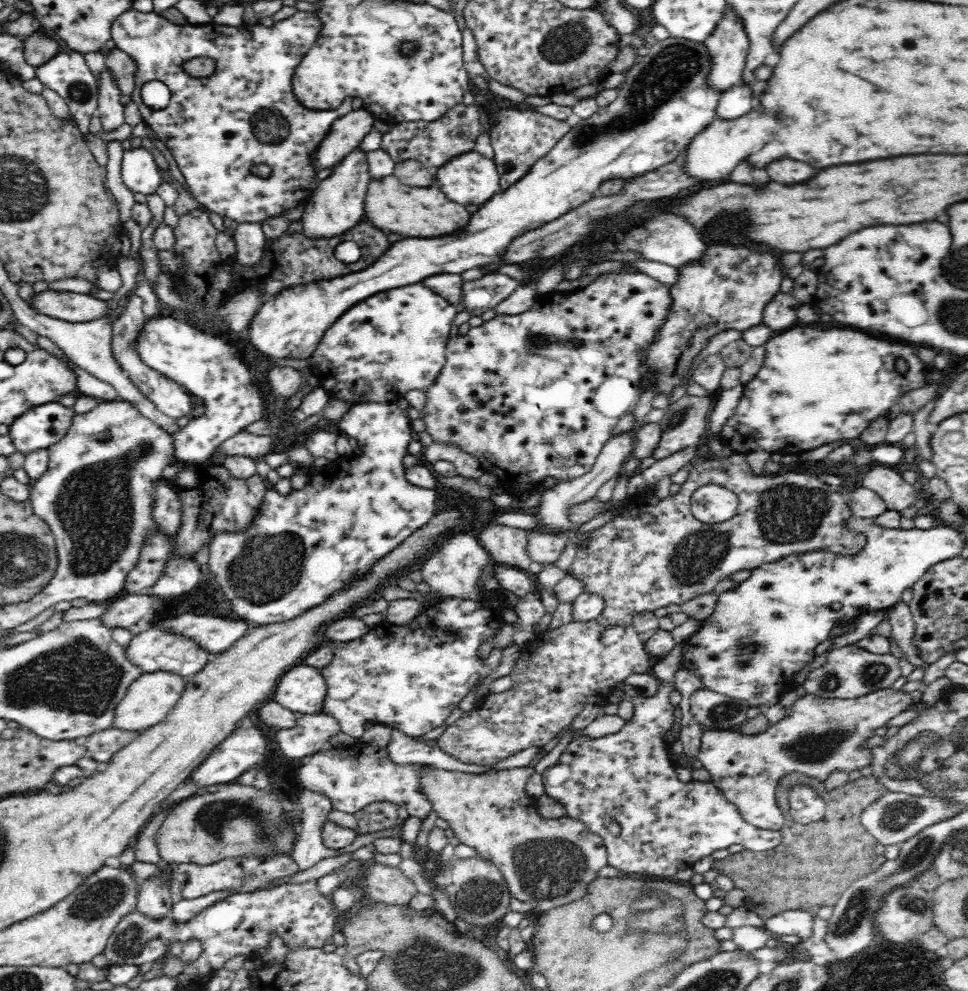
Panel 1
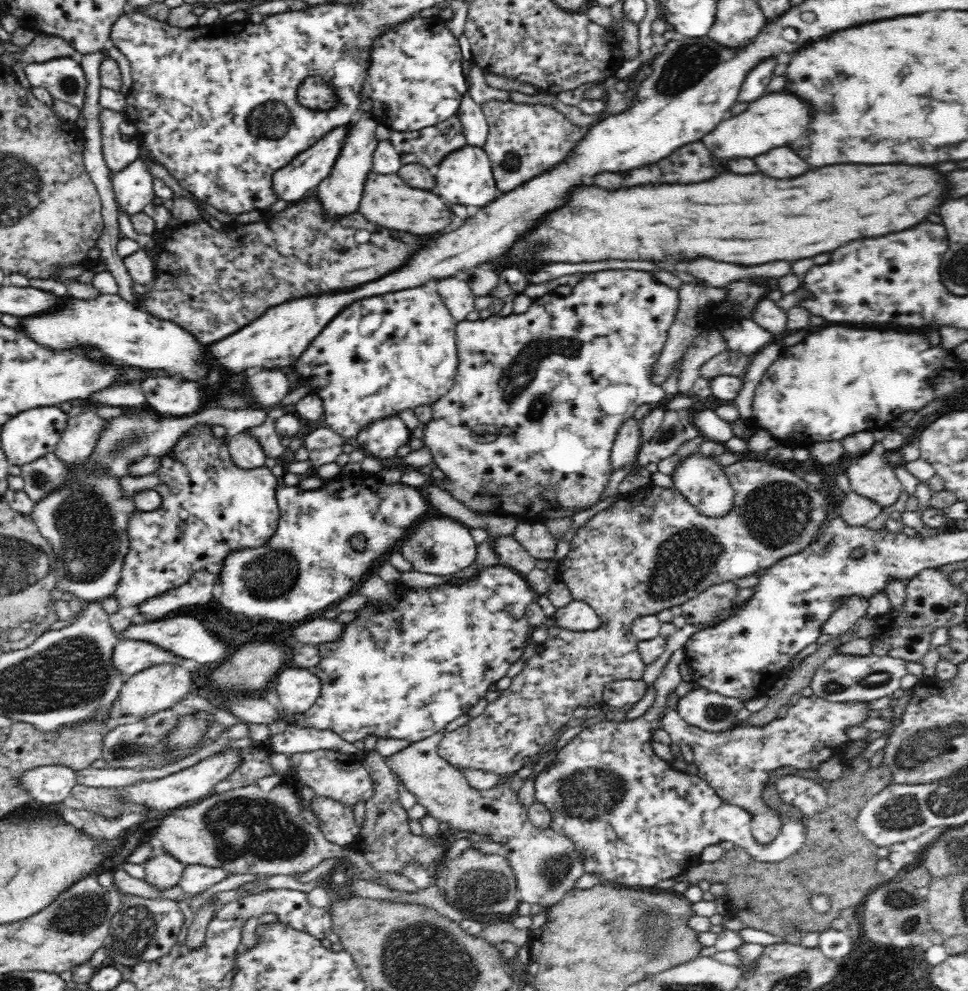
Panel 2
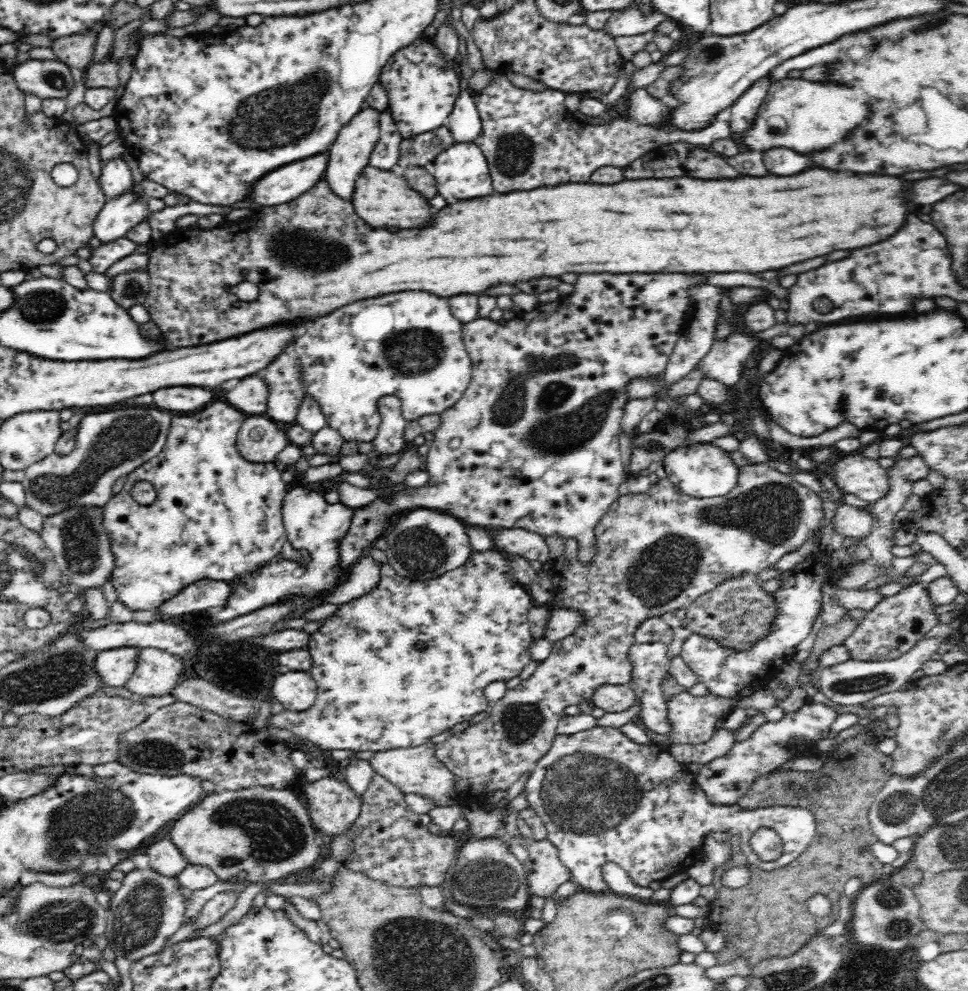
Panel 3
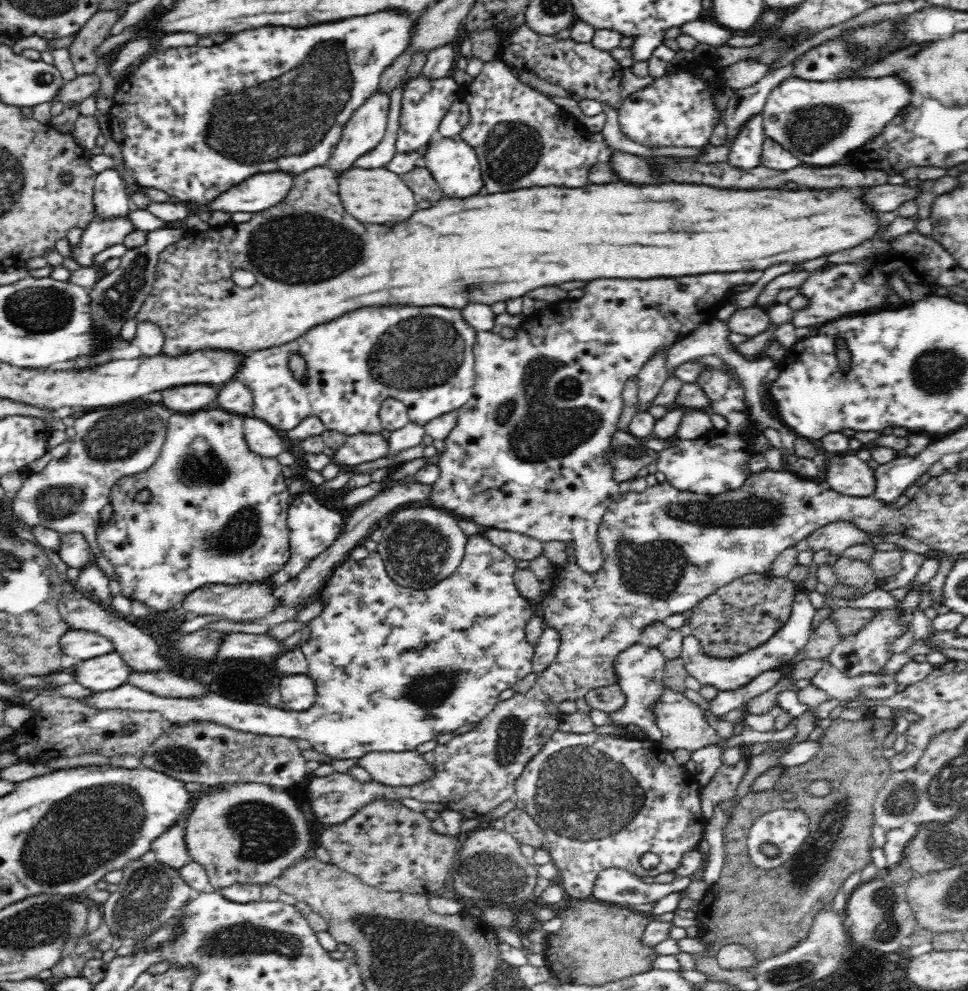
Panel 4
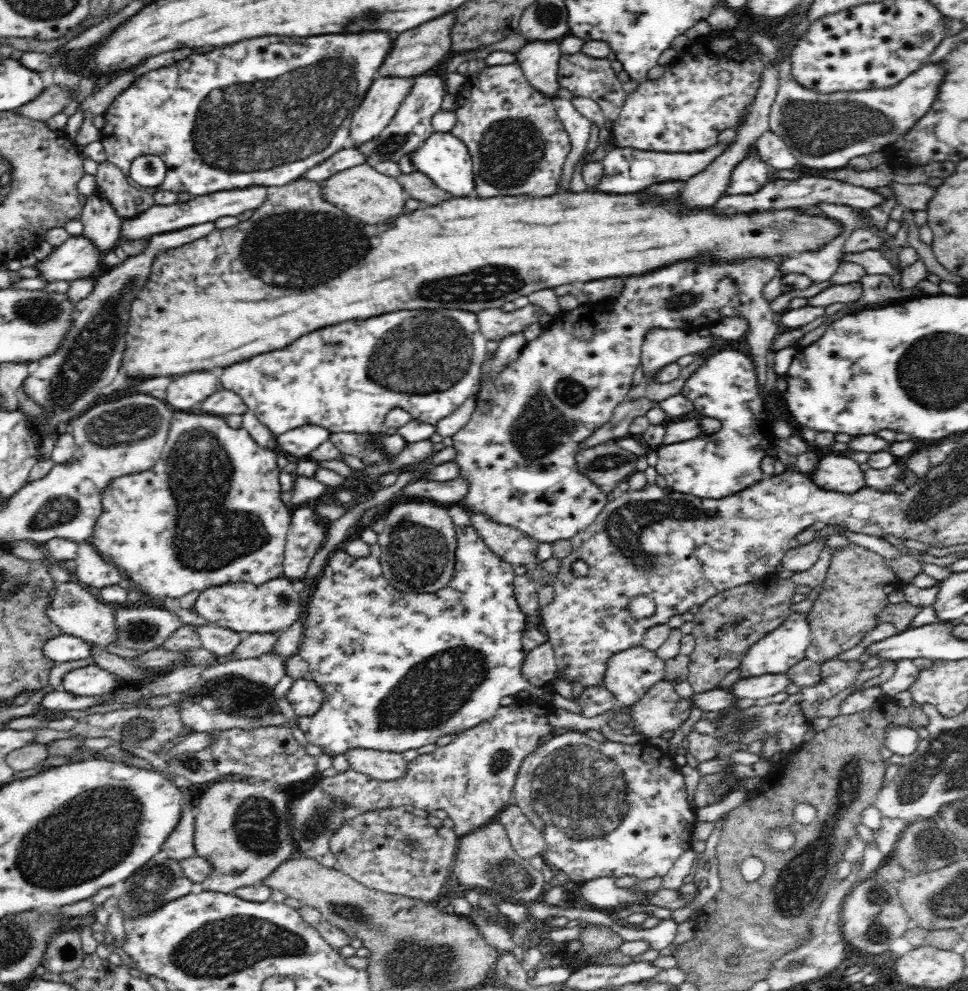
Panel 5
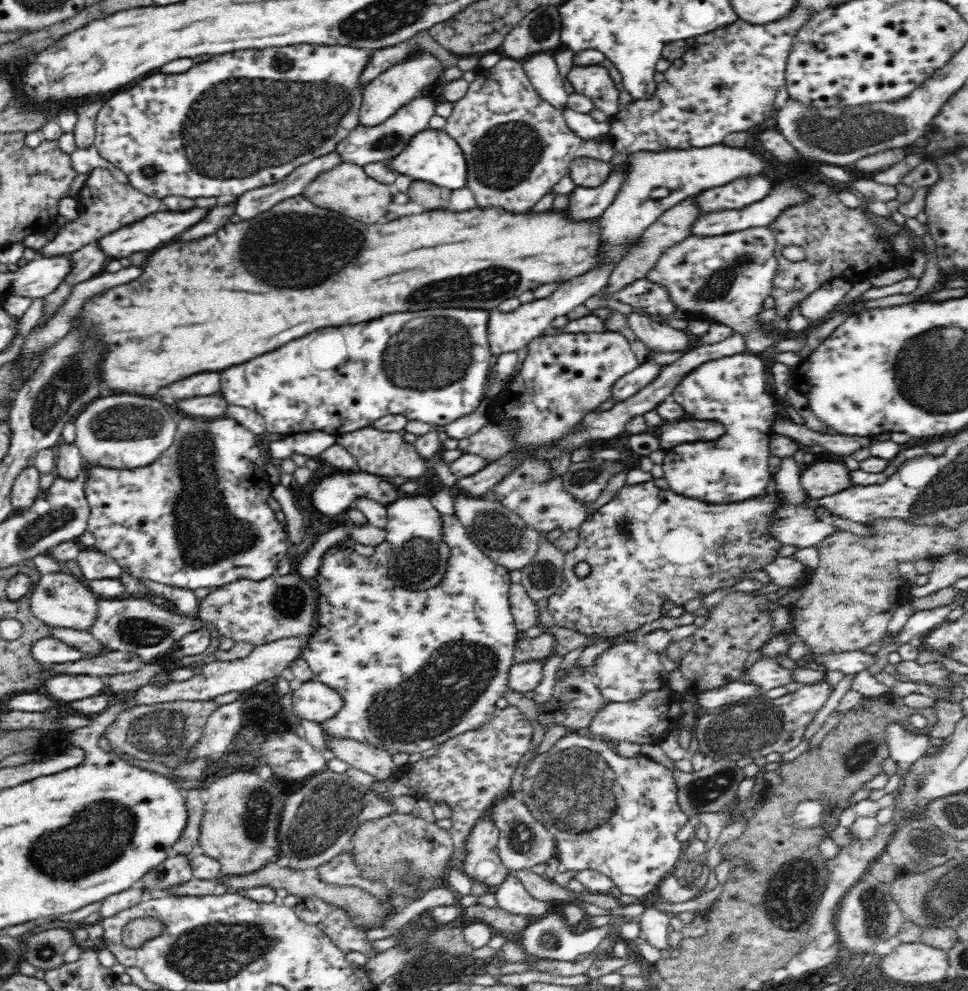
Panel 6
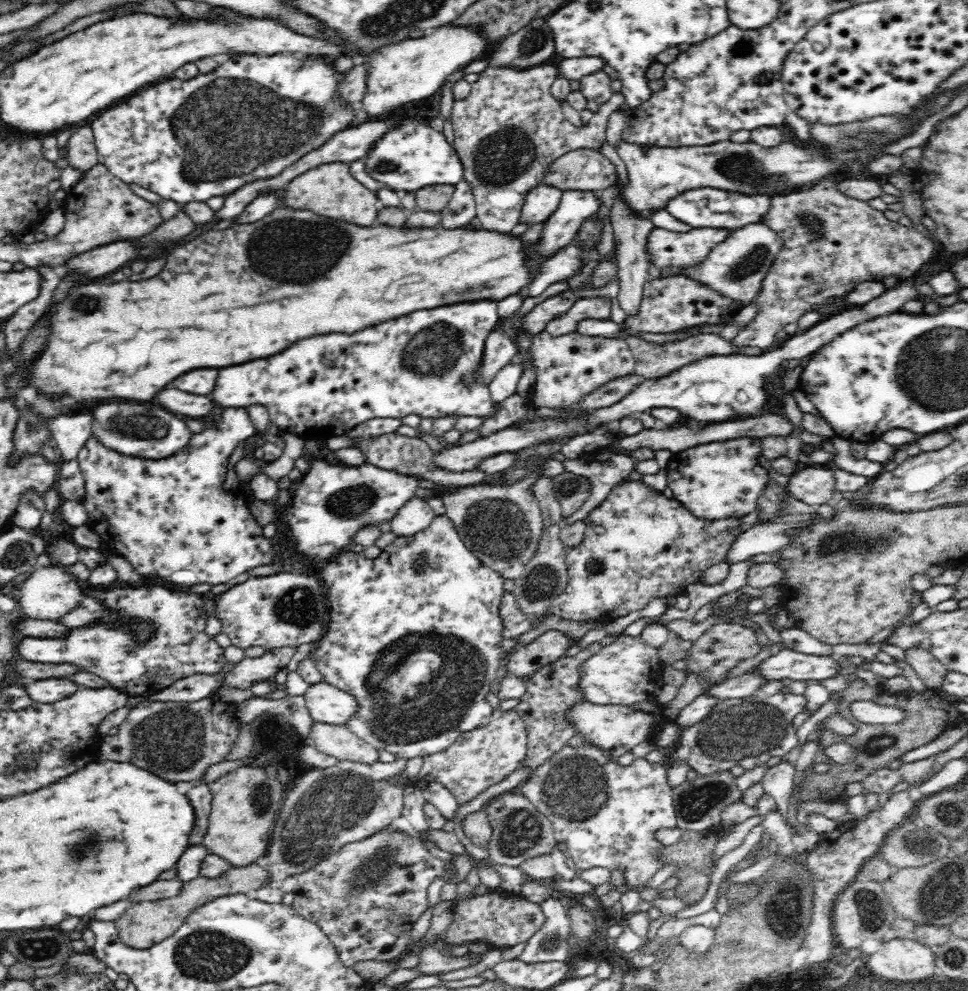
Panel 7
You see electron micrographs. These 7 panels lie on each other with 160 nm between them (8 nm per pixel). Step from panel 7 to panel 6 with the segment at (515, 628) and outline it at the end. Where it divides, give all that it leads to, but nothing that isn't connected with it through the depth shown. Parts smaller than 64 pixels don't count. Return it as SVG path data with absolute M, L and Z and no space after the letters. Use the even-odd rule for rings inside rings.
M511 583L508 605L510 605L512 619L514 619L516 629L520 634L539 624L538 607L520 583Z

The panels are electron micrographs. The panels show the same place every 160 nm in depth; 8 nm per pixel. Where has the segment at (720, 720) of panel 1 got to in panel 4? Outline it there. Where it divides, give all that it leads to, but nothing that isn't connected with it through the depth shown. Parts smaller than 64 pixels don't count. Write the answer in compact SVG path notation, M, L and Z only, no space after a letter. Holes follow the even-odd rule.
M664 686L658 702L652 706L652 713L654 713L656 727L663 734L660 743L670 752L676 749L686 749L691 753L709 745L717 746L721 752L728 748L727 740L729 738L718 736L716 730L706 723L704 712L694 702L686 698L682 691L674 691Z

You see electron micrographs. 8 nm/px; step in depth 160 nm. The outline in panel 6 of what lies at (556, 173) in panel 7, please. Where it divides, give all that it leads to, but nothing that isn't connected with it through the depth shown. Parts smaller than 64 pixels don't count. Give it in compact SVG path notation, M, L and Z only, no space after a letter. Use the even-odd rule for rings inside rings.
M578 157L570 161L566 174L576 187L594 188L600 186L611 172L611 165L598 159Z

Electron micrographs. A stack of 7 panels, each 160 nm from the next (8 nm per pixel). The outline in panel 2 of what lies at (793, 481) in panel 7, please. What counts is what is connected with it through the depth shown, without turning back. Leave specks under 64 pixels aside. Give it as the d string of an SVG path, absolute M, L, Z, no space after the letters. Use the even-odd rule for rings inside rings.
M874 443L870 452L861 454L848 464L844 474L852 491L885 507L894 504L903 491L894 469L883 443Z

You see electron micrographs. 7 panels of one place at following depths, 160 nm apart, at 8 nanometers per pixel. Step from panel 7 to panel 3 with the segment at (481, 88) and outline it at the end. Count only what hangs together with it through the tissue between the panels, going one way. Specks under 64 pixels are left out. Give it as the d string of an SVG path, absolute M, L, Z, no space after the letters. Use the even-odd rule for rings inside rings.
M490 72L489 84L480 91L472 91L474 104L480 119L482 119L482 130L472 142L482 149L490 176L494 180L494 190L504 194L512 190L532 190L540 186L558 186L566 182L580 182L586 184L590 182L592 172L602 166L614 165L625 168L632 164L634 160L644 156L648 151L659 146L672 143L690 144L711 144L718 138L730 137L730 109L720 111L714 123L704 129L696 131L688 130L658 130L654 127L636 124L626 118L614 118L604 125L585 124L578 120L565 106L564 100L566 93L554 89L545 91L533 91L515 87L506 77L506 74Z

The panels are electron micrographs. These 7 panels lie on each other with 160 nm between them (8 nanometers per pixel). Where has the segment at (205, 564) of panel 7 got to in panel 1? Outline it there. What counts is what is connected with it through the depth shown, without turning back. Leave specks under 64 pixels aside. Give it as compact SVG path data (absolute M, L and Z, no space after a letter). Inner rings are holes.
M212 461L185 462L179 471L169 478L168 487L176 492L180 501L180 528L174 536L167 534L155 521L152 530L144 538L141 555L134 568L128 572L124 589L120 596L151 594L153 586L164 574L165 566L176 557L194 559L199 551L212 544L212 539L220 533L239 533L249 529L261 511L268 486L258 473L250 478L234 478L224 465Z

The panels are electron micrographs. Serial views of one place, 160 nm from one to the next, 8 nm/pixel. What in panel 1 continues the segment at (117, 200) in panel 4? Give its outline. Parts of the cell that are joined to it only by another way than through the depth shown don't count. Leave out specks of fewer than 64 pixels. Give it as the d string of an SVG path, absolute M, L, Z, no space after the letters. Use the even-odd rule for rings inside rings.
M108 71L104 72L100 78L96 113L100 114L103 130L113 132L124 124L124 105L120 103L121 92Z

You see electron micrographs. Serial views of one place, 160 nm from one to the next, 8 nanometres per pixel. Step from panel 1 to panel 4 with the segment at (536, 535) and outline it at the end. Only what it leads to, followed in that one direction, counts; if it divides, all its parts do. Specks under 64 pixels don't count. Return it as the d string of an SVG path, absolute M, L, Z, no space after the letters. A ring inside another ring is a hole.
M486 528L483 535L491 544L504 550L516 562L531 561L543 554L543 543L519 532L510 532L496 528Z

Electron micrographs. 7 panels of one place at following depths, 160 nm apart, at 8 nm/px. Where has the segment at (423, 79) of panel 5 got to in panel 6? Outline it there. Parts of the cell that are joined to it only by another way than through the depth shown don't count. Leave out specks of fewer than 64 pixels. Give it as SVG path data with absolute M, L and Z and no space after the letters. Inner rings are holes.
M424 95L415 98L397 110L388 120L378 124L378 126L362 126L358 123L351 132L348 132L346 138L337 144L334 153L340 155L342 162L354 163L358 166L389 160L394 154L402 152L402 148L408 144L416 132L429 128L429 120L434 115L435 108L434 100L430 96Z

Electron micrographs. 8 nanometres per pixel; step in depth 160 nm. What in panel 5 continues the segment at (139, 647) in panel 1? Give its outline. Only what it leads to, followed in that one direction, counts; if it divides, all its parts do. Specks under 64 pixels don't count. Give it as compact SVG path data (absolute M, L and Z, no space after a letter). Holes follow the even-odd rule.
M98 665L72 670L62 678L64 691L81 697L97 697L114 692L119 685L119 678Z

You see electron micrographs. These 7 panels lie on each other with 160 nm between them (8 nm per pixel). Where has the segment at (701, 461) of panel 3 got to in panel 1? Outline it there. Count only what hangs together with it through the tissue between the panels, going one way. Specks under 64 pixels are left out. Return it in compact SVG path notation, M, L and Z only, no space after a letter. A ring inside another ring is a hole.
M702 484L692 492L691 512L694 518L708 524L724 522L738 510L739 498L735 492L720 484Z

